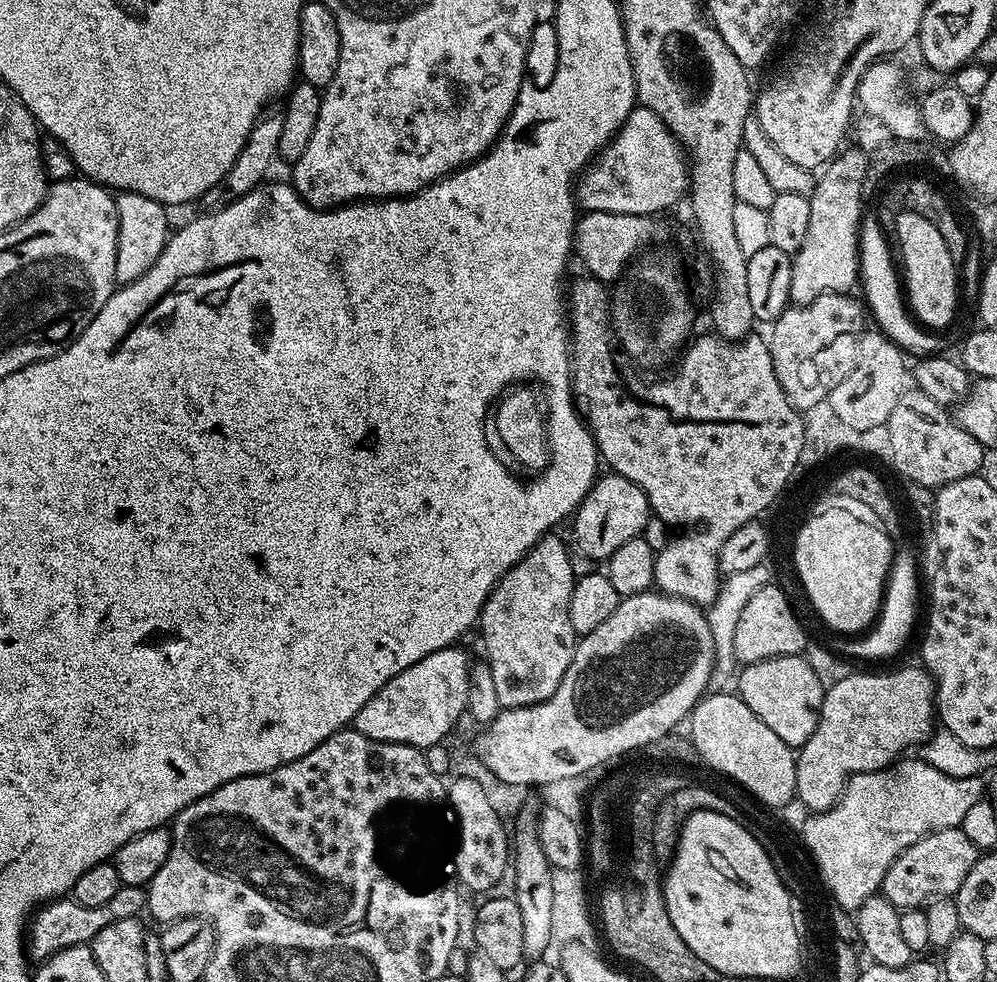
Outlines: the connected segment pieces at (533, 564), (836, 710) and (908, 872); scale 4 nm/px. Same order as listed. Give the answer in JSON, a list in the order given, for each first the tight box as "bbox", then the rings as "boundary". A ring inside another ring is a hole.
[{"bbox":[478,535,578,710],"boundary":[[[550,535],[540,536],[524,557],[500,577],[478,617],[498,702],[508,710],[549,700],[558,690],[578,643],[578,634],[570,626],[572,560],[567,546]]]},{"bbox":[796,667,938,810],"boundary":[[[923,667],[920,668],[900,668],[897,672],[884,672],[881,676],[871,676],[868,672],[856,672],[853,676],[844,676],[837,684],[829,683],[824,693],[824,701],[820,707],[820,717],[818,718],[818,726],[814,730],[814,734],[805,744],[800,745],[798,755],[796,756],[796,796],[806,807],[811,810],[824,810],[836,803],[842,788],[838,786],[838,776],[853,773],[879,772],[887,769],[892,764],[891,760],[895,758],[899,752],[904,752],[907,748],[923,745],[925,741],[932,736],[934,732],[934,721],[938,716],[938,707],[936,704],[937,685],[935,679]]]},{"bbox":[882,828,977,910],"boundary":[[[940,828],[914,842],[892,861],[884,878],[882,894],[897,910],[920,908],[924,904],[923,892],[929,892],[932,898],[955,897],[977,859],[976,844],[961,828]]]}]

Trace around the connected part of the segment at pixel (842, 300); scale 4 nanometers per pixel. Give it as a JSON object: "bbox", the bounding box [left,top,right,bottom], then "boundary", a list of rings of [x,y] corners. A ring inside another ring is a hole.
{"bbox":[766,292,861,410],"boundary":[[[828,292],[812,304],[789,306],[771,325],[772,337],[766,343],[774,366],[774,374],[786,394],[786,398],[798,410],[807,410],[825,403],[831,397],[834,386],[846,378],[856,364],[856,341],[861,331],[860,308],[851,300],[851,295]]]}

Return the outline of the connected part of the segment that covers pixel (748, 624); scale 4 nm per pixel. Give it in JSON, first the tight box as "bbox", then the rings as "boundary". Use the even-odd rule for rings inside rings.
{"bbox":[732,582,804,665],"boundary":[[[769,582],[762,590],[758,590],[734,629],[734,644],[732,655],[741,665],[753,664],[759,660],[768,660],[772,656],[799,656],[804,648],[804,628],[788,601],[788,596],[780,588],[775,588],[775,583]]]}

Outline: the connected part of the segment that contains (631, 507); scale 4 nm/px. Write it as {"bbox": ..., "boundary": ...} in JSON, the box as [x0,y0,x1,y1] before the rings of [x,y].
{"bbox":[574,474,650,561],"boundary":[[[619,474],[601,475],[589,488],[584,500],[574,513],[576,520],[576,540],[580,548],[592,560],[607,561],[609,556],[630,538],[643,533],[650,518],[648,495],[644,489],[630,478]]]}

